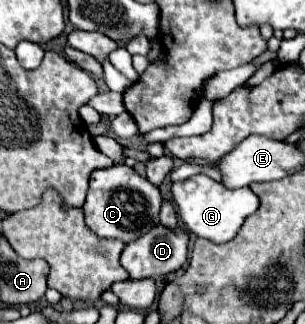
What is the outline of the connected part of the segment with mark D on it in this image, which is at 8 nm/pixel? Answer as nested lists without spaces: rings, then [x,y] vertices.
[[[162,224],[152,226],[150,234],[144,234],[144,238],[136,242],[128,242],[122,250],[122,266],[130,274],[130,278],[156,278],[156,276],[166,276],[170,272],[176,272],[184,262],[188,254],[188,240],[190,234],[188,230],[182,228],[182,232],[176,232],[172,228],[166,228]]]

